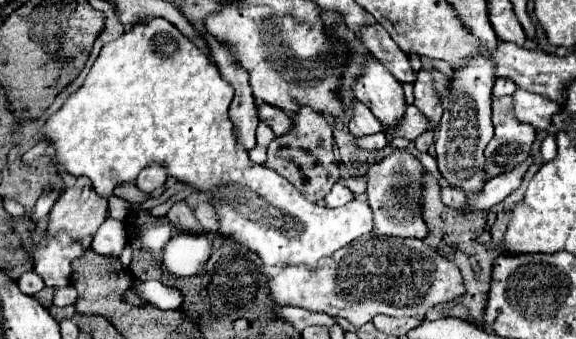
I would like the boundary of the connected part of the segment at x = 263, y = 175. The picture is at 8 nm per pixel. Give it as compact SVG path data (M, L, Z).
M153 18L129 28L117 40L105 44L93 62L83 86L73 92L65 104L39 128L43 140L53 148L51 162L75 178L87 176L99 196L111 198L113 188L133 182L149 164L165 168L167 176L189 184L193 190L211 196L219 218L219 234L231 238L255 252L265 266L307 266L315 270L321 258L329 258L339 248L373 230L371 208L365 200L351 200L343 208L329 210L309 202L287 178L265 168L251 166L243 148L235 144L227 108L233 100L233 88L219 76L215 64L195 48L171 22Z

